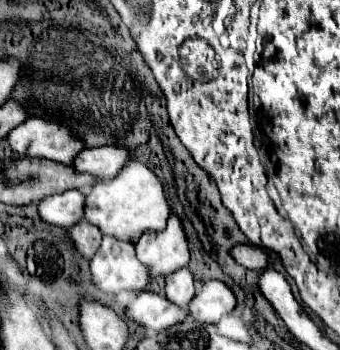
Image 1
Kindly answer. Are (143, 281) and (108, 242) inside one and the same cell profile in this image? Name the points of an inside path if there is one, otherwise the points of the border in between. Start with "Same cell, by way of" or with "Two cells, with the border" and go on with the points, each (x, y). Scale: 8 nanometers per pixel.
Same cell, by way of (108, 252)

